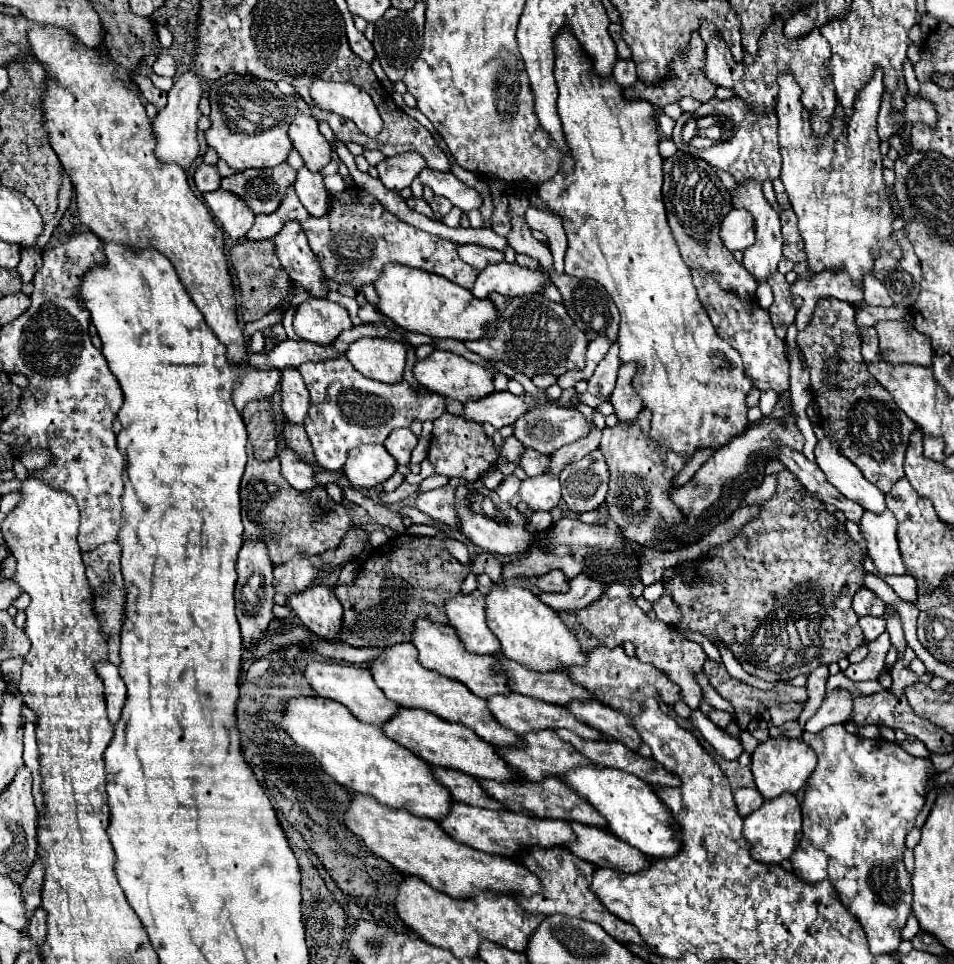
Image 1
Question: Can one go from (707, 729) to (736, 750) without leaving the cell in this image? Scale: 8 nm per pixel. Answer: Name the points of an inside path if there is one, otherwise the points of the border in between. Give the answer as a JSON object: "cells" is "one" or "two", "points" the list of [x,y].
{"cells":"one","points":[[722,743]]}

